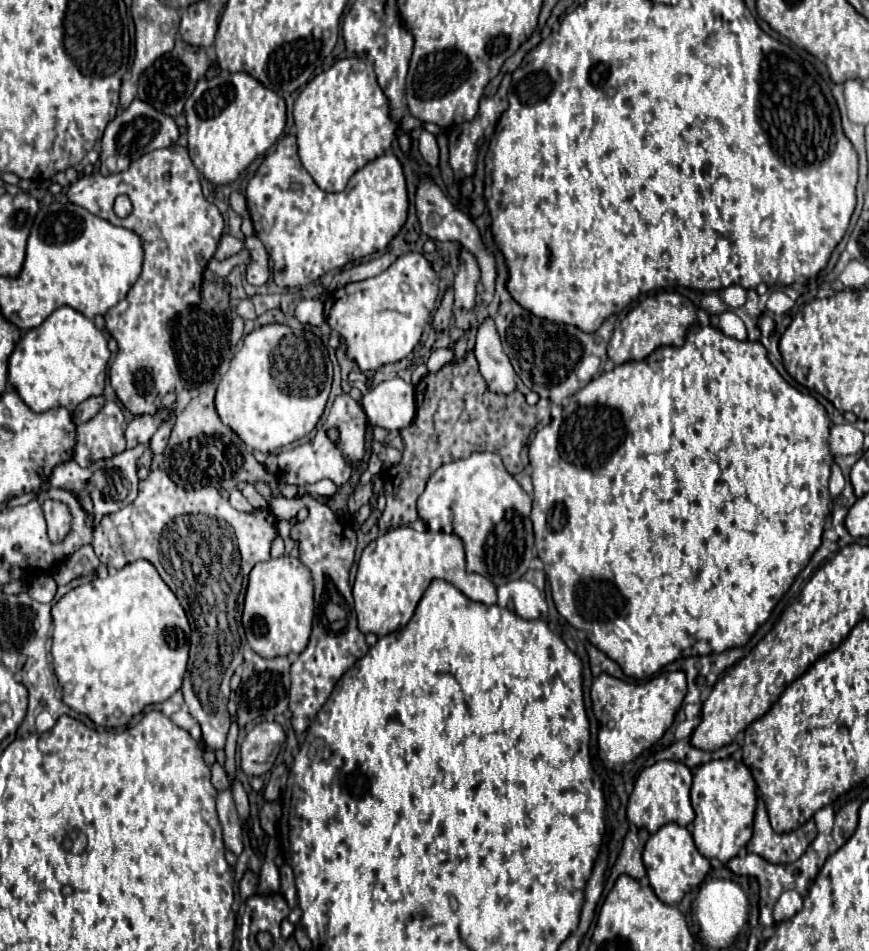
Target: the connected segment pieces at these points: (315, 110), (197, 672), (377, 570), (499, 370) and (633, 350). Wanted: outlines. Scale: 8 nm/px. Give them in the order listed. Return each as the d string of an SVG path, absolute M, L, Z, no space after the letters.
M358 58L338 60L330 70L310 80L294 102L298 154L304 168L324 192L342 192L348 180L360 168L382 156L392 146L400 130L410 134L412 130L423 126L435 136L442 132L442 128L436 124L422 124L408 112L396 122L390 114L390 102L376 82L374 66L366 60L366 70L354 72L352 66L356 62Z
M152 470L146 480L140 480L136 500L114 514L106 514L94 528L92 548L102 564L118 570L140 558L152 562L186 610L192 638L190 684L182 684L184 704L200 724L202 738L210 750L224 748L230 728L226 704L236 652L238 664L242 662L242 636L238 630L240 594L254 564L270 560L270 546L278 538L276 524L270 508L238 512L216 488L184 490L164 470Z
M410 526L394 528L382 536L378 536L372 544L368 544L358 562L358 574L354 580L354 608L358 614L358 628L368 634L386 636L404 628L424 590L434 578L442 578L454 584L460 592L464 592L470 600L480 604L496 604L496 586L478 574L466 572L464 544L458 536L446 532L433 532L429 529L419 532Z
M486 316L478 328L474 352L480 364L480 374L484 376L488 388L498 394L510 394L516 388L516 374L502 350L498 330L494 328L494 320L490 316Z
M658 292L646 296L636 308L614 330L612 340L608 342L608 358L614 364L624 364L630 360L644 360L660 346L682 346L686 330L696 322L696 306L680 296L678 292Z

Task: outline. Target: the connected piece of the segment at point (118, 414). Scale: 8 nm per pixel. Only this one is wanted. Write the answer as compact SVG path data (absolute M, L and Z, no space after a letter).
M106 402L92 420L76 428L74 460L82 468L98 460L110 460L124 448L124 414L116 402Z

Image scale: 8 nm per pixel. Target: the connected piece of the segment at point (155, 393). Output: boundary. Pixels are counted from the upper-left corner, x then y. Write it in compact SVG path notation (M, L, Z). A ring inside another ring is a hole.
M178 144L140 156L124 172L82 176L70 186L66 196L90 214L132 230L142 238L142 274L128 296L104 314L104 320L106 330L118 342L118 354L110 366L110 384L118 400L134 416L154 414L160 406L160 398L172 392L181 380L168 322L198 304L204 270L222 238L222 214L204 198L200 174L186 148ZM120 194L126 194L134 206L134 212L124 220L112 210Z

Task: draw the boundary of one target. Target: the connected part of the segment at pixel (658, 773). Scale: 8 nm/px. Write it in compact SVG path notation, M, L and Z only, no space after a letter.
M664 760L656 762L650 768L644 768L634 784L634 792L629 797L627 819L638 828L646 828L648 832L656 832L662 824L674 822L678 826L688 826L694 820L694 810L690 804L690 786L692 772L686 764Z

